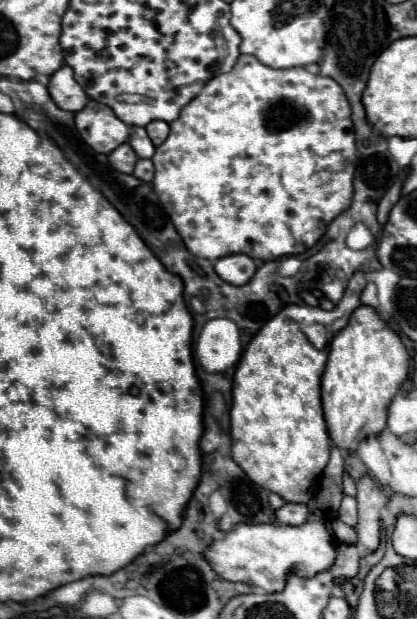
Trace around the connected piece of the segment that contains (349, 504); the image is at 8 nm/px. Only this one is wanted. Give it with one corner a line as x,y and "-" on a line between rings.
345,495
343,501
341,501
341,509
339,509
339,515
337,515
337,517
339,517
343,523
355,527
355,521
357,521
357,499

